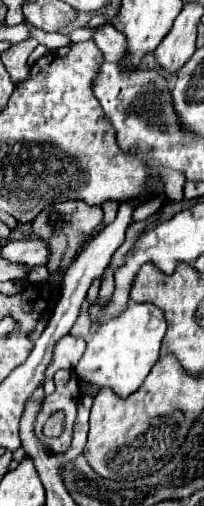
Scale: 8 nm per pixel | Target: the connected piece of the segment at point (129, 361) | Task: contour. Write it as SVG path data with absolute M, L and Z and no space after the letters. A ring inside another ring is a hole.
M130 303L128 309L116 317L116 319L110 319L106 321L104 325L100 325L88 339L88 345L86 345L86 351L78 363L78 367L74 369L76 375L88 383L94 383L98 385L100 389L112 389L118 397L128 397L132 395L134 391L138 391L138 387L144 383L146 375L150 373L150 369L154 367L154 363L158 361L158 353L160 353L160 343L164 339L164 333L166 333L166 319L164 319L164 313L150 305L150 303Z

